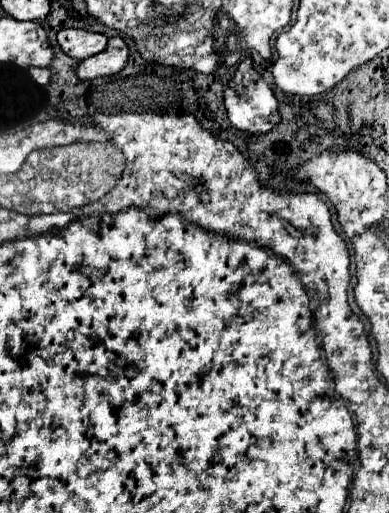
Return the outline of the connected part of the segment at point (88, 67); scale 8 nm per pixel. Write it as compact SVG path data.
M119 36L109 38L109 44L101 54L95 54L95 56L79 62L77 78L79 80L93 80L99 76L117 74L125 68L127 56L129 56L129 50L127 50L127 44L123 42L123 38L119 38Z

